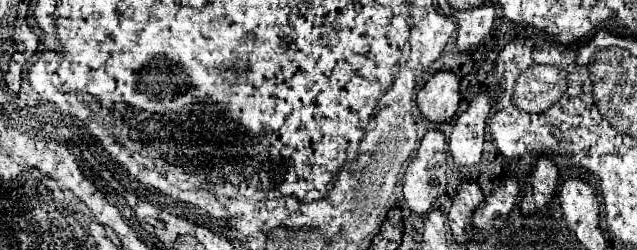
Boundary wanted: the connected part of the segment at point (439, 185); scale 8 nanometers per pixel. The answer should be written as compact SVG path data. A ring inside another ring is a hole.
M428 130L420 142L416 158L408 164L404 174L404 200L410 212L424 216L432 210L434 202L446 192L446 138L438 130Z

